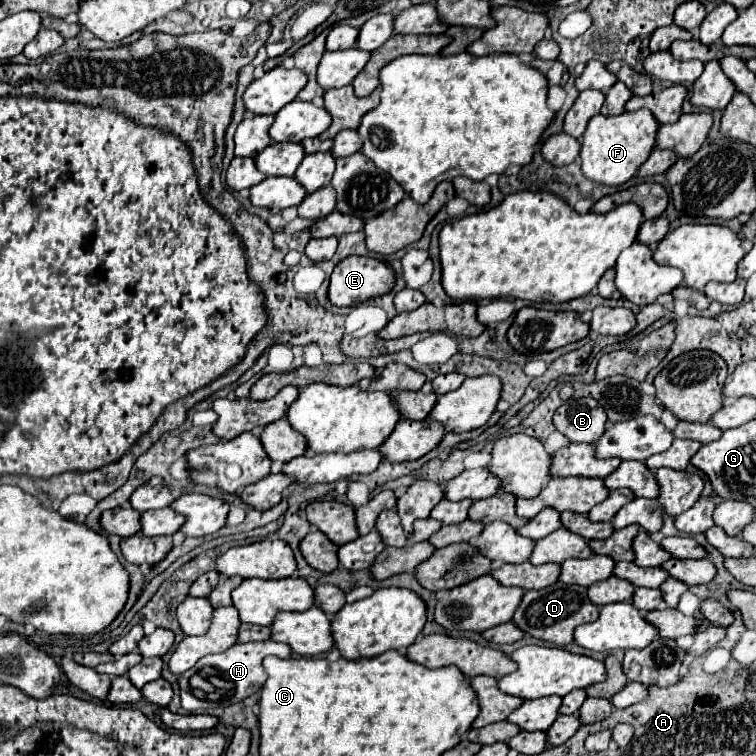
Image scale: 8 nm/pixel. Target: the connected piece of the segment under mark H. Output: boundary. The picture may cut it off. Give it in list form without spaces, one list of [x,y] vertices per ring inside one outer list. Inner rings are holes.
[[[273,640],[267,642],[247,642],[247,644],[233,644],[229,650],[221,654],[203,656],[191,670],[179,676],[179,692],[181,692],[181,706],[187,714],[199,714],[213,708],[225,708],[245,700],[247,696],[255,694],[263,686],[263,668],[261,662],[265,656],[289,658],[291,648],[287,644],[279,644]]]

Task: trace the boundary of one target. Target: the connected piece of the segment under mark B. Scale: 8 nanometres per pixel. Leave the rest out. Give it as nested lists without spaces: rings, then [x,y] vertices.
[[[593,398],[567,400],[553,416],[555,428],[567,436],[571,442],[595,444],[605,432],[607,414],[599,408],[599,402]]]

